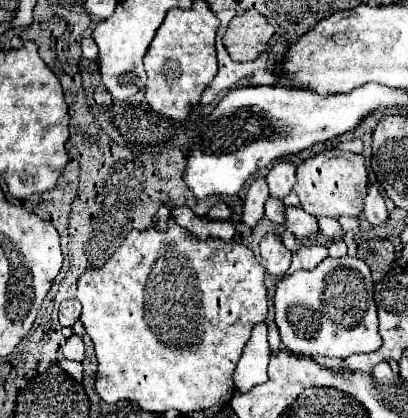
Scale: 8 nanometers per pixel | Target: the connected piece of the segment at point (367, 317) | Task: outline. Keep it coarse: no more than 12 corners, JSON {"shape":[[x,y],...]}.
{"shape":[[327,257],[273,303],[293,353],[373,353],[371,271]]}

